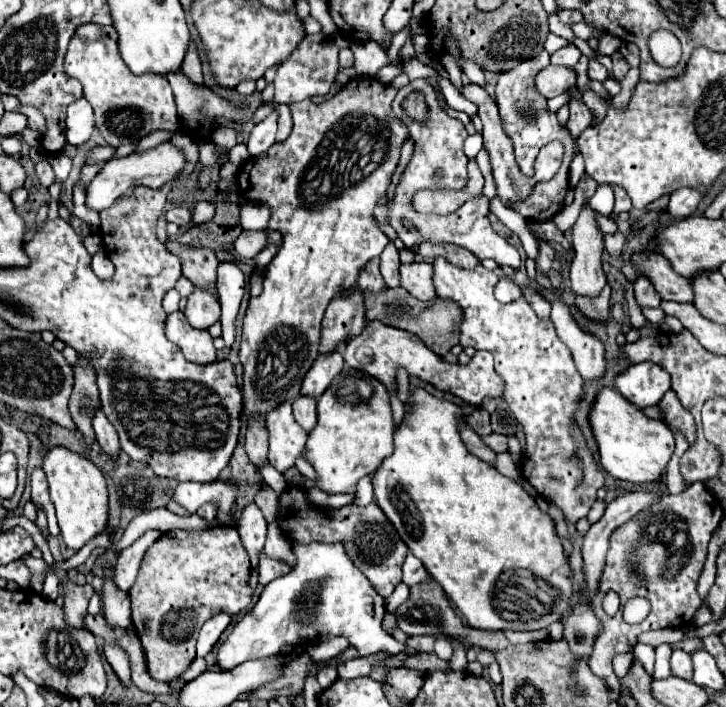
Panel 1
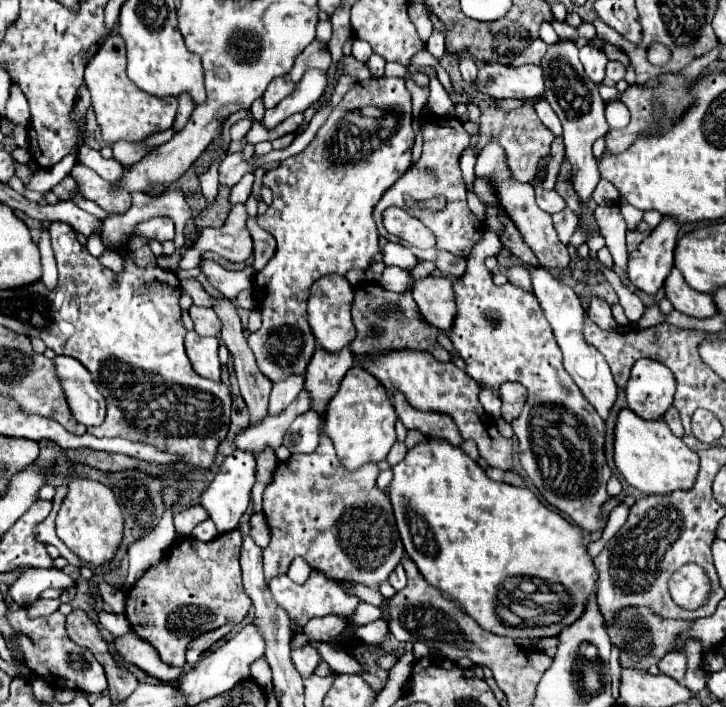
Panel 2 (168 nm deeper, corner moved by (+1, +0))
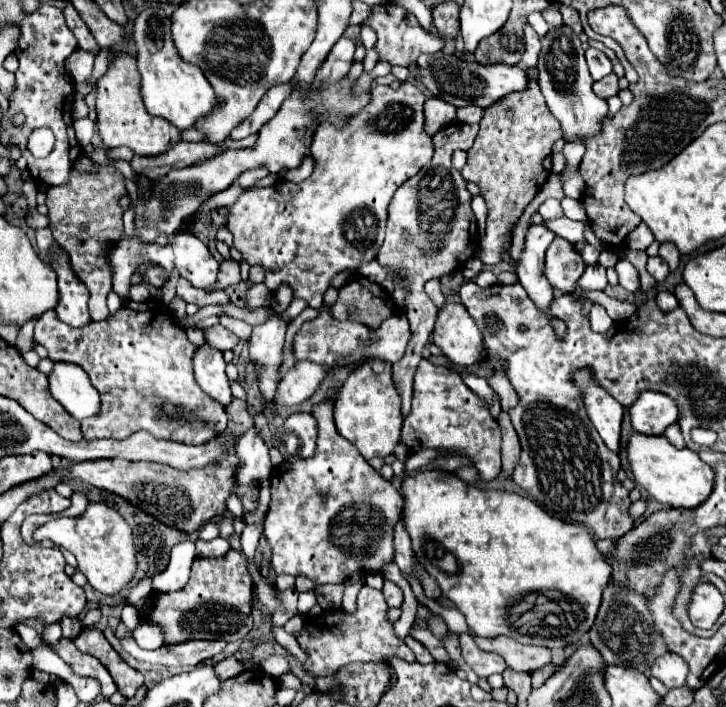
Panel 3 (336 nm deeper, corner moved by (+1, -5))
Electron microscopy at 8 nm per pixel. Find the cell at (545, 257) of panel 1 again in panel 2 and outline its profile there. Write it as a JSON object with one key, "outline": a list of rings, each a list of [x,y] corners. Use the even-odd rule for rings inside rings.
{"outline":[[[489,141],[489,145],[483,147],[483,151],[477,157],[477,165],[475,165],[475,175],[481,179],[489,179],[489,185],[495,189],[495,195],[499,199],[499,205],[503,207],[505,215],[513,221],[513,225],[517,225],[523,241],[531,247],[531,251],[535,253],[535,257],[539,259],[541,267],[553,267],[553,269],[565,269],[569,265],[569,251],[567,247],[559,241],[557,231],[553,229],[553,221],[551,215],[541,211],[535,203],[535,191],[529,183],[519,183],[513,181],[513,175],[509,173],[509,165],[505,161],[505,151],[501,149],[501,145],[497,145],[497,141]]]}

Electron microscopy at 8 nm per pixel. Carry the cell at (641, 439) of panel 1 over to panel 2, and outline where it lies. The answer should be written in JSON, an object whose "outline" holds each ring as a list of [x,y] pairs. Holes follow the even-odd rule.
{"outline":[[[621,409],[615,423],[613,461],[623,479],[645,495],[667,495],[677,489],[691,489],[699,471],[699,457],[679,437],[673,437],[663,421],[645,421],[631,409]]]}

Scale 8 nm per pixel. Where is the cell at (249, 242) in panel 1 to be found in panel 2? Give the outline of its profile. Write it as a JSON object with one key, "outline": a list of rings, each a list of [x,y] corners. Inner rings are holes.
{"outline":[[[237,203],[231,207],[229,219],[219,229],[205,229],[193,247],[187,249],[185,257],[179,261],[179,269],[191,269],[199,261],[197,257],[205,251],[215,251],[229,261],[245,261],[253,255],[253,239],[247,229],[247,207]]]}

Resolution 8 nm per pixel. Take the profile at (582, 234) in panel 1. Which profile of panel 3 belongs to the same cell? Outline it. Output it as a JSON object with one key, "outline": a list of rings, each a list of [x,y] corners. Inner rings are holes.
{"outline":[[[569,26],[549,30],[549,34],[541,38],[541,58],[537,62],[537,70],[541,92],[547,100],[551,114],[561,122],[565,138],[587,140],[589,136],[597,134],[601,130],[601,120],[607,114],[607,102],[593,94],[593,80],[585,62],[581,40]]]}

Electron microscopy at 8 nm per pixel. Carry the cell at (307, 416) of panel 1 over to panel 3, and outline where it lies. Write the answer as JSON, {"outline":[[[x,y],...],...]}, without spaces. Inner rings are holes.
{"outline":[[[291,414],[283,428],[287,432],[293,432],[299,438],[299,456],[311,456],[315,450],[315,440],[317,440],[317,422],[313,414]]]}

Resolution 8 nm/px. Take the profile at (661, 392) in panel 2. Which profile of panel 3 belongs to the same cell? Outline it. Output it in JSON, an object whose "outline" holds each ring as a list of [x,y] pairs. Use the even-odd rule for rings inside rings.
{"outline":[[[641,392],[629,414],[635,432],[647,436],[663,436],[665,428],[677,422],[675,402],[661,392]]]}

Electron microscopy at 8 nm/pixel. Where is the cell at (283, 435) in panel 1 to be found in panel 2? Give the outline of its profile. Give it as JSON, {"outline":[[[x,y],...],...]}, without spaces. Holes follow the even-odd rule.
{"outline":[[[293,375],[281,383],[275,383],[273,391],[271,391],[271,399],[269,399],[269,415],[283,413],[287,409],[287,405],[299,395],[301,389],[303,389],[301,375]]]}

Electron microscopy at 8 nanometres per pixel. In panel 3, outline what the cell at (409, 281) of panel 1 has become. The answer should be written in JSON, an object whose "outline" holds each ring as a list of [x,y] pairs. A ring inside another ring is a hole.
{"outline":[[[447,300],[439,310],[433,344],[441,348],[443,356],[457,366],[471,368],[481,364],[485,358],[485,342],[481,338],[481,330],[469,316],[463,304]]]}

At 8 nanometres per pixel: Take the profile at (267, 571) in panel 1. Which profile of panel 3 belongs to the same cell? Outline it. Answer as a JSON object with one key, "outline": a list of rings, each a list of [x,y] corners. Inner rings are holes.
{"outline":[[[321,402],[313,408],[319,424],[317,450],[311,458],[279,464],[271,474],[271,504],[265,516],[265,538],[271,546],[271,566],[277,574],[307,576],[315,584],[339,584],[355,572],[375,572],[393,560],[393,528],[403,510],[399,492],[373,470],[355,446],[337,434],[333,426],[333,402]]]}

